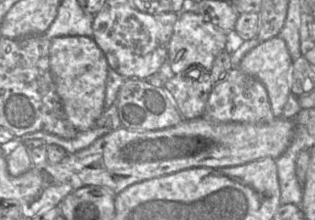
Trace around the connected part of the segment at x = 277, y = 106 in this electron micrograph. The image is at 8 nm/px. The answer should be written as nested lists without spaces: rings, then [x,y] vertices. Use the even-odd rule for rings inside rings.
[[[274,37],[252,48],[238,66],[240,70],[264,84],[275,118],[283,118],[283,108],[291,94],[292,63],[285,41]]]

